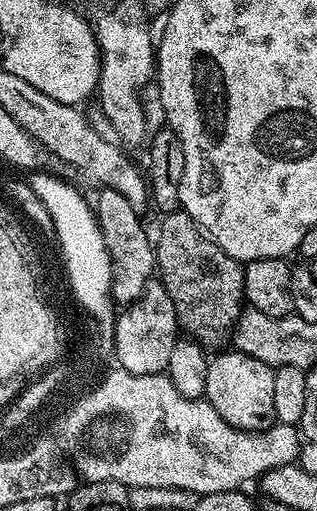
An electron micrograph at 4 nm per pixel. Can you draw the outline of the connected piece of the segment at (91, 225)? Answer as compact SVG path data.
M35 175L29 180L31 191L40 199L41 205L48 210L50 226L55 226L55 235L59 238L59 251L63 254L62 264L69 266L71 279L75 279L75 291L83 295L83 303L99 315L99 319L107 319L107 311L113 307L111 298L111 258L107 252L105 241L101 237L99 222L95 220L95 213L90 202L83 200L83 195L75 187L70 187L63 179L58 179L55 175Z

